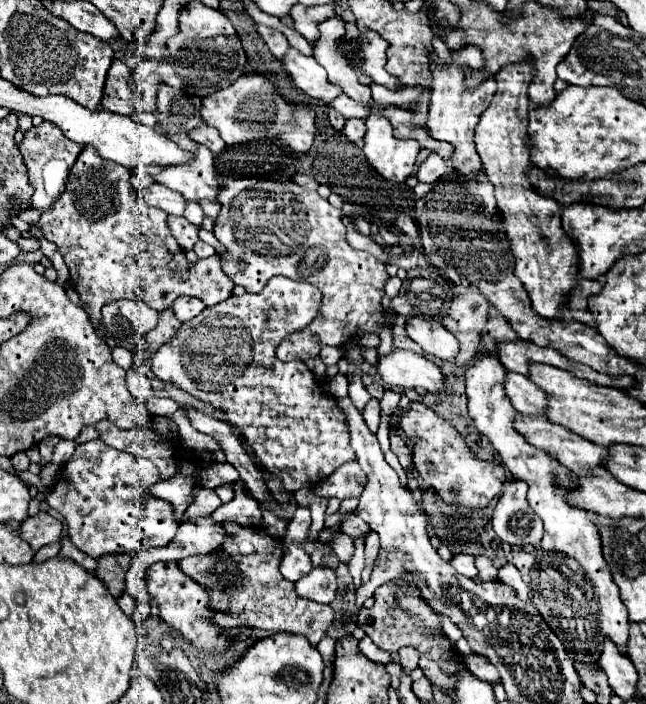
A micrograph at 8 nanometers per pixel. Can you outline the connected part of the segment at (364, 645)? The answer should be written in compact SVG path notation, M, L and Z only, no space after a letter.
M367 635L359 641L360 651L368 658L370 661L376 661L376 663L388 663L390 661L390 653L388 651L382 651L380 647L376 647L370 637Z

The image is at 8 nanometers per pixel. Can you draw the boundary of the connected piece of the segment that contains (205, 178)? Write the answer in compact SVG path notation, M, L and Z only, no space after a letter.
M184 131L170 133L168 139L172 139L180 149L190 151L192 161L164 167L160 173L152 175L154 183L178 191L188 201L200 201L200 199L214 201L218 195L218 175L214 171L212 153L204 145L192 143Z

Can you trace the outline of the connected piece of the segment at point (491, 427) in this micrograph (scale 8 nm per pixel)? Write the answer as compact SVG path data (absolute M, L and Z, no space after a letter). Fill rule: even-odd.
M482 355L466 373L466 395L468 411L476 423L476 429L484 437L488 437L506 469L510 469L512 477L528 485L528 503L544 523L542 545L536 553L536 563L530 569L532 605L544 617L546 625L562 639L568 653L584 655L588 663L598 665L598 659L602 655L602 643L608 637L616 643L618 651L626 655L628 613L624 611L624 603L620 603L618 587L612 581L608 563L602 557L598 529L588 519L588 511L570 507L566 503L566 493L570 491L568 469L562 463L556 463L556 459L552 459L550 455L544 455L544 451L536 451L536 447L528 445L526 439L512 427L512 417L516 419L516 409L510 407L508 397L504 395L504 375L506 371L494 355ZM542 547L548 553L556 551L562 555L548 555L542 551ZM576 561L584 571L576 567ZM584 573L592 583L584 579Z

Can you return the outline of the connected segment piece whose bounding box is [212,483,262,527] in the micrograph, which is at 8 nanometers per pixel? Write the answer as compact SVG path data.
M234 483L234 491L236 497L230 503L224 503L222 507L218 507L212 513L212 519L216 523L226 523L226 521L234 521L240 525L248 525L248 527L258 527L262 521L262 511L258 507L258 503L254 499L250 499L240 483Z

